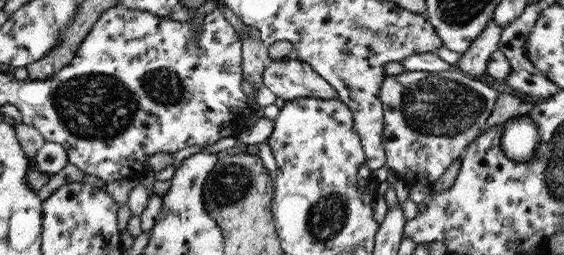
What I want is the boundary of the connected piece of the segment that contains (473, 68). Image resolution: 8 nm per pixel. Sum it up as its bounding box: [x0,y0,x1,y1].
[458,19,502,77]

